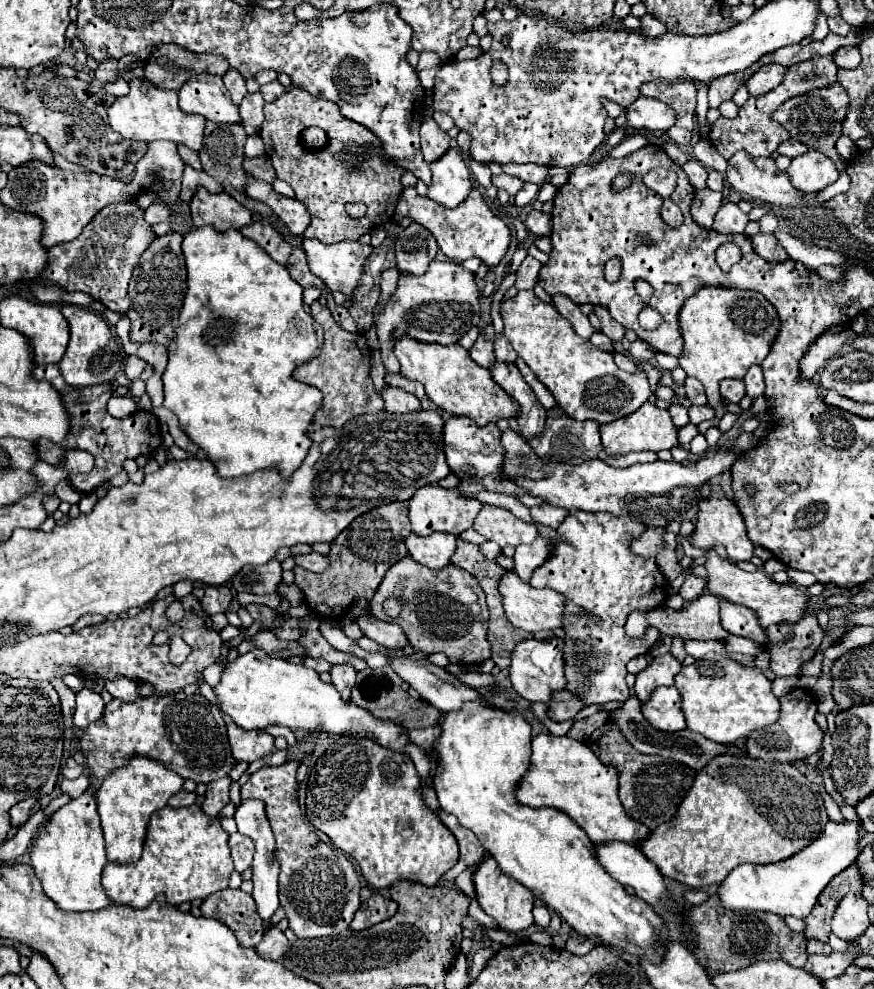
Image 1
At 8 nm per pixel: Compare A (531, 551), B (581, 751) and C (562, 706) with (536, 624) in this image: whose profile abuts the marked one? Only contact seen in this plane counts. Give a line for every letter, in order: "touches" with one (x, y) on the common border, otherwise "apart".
A: touches (519, 577)
B: apart
C: apart

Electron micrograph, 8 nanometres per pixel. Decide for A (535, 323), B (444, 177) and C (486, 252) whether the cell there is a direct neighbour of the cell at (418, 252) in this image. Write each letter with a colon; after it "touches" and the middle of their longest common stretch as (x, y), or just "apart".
A: apart
B: apart
C: touches (430, 232)

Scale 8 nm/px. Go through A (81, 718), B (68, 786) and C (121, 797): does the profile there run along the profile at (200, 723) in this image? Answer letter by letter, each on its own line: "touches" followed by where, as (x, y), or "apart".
A: touches (97, 718)
B: touches (88, 783)
C: touches (143, 757)

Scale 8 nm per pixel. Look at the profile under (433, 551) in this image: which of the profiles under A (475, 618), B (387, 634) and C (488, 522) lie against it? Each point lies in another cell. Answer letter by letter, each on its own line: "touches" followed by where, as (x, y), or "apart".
A: touches (426, 565)
B: apart
C: apart

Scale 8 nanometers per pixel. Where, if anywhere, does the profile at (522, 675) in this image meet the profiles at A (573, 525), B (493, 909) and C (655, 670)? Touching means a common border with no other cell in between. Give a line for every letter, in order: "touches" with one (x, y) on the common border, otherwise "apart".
A: touches (563, 664)
B: apart
C: apart

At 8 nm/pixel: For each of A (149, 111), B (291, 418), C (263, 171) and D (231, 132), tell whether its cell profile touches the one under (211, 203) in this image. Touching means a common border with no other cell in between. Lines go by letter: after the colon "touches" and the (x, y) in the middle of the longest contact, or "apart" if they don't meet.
A: apart
B: touches (218, 230)
C: apart
D: touches (237, 201)

